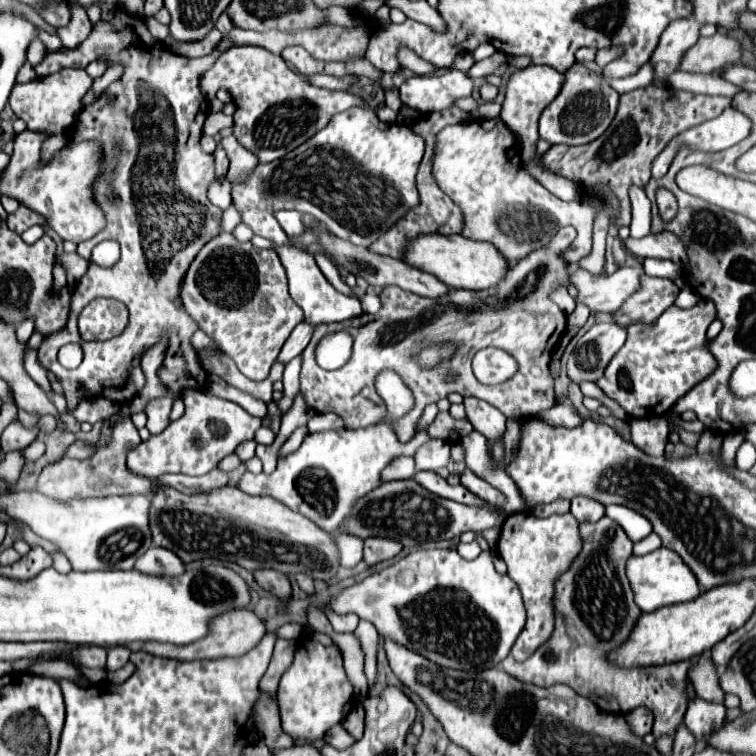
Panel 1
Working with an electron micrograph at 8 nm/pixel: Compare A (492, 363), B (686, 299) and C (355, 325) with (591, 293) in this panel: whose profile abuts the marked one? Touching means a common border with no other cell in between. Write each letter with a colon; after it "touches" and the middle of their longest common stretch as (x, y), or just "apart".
A: apart
B: apart
C: touches (568, 276)

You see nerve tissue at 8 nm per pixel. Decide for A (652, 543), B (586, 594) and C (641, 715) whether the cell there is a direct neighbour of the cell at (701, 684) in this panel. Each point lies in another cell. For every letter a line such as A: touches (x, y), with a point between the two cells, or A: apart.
A: apart
B: touches (689, 671)
C: apart

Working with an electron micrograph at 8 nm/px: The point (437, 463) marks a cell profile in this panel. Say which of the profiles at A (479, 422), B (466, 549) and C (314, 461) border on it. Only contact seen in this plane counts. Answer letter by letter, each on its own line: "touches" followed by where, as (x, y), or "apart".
A: apart
B: apart
C: touches (421, 445)

